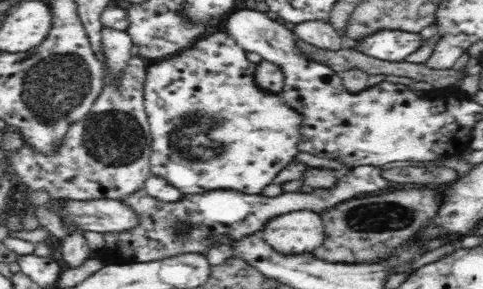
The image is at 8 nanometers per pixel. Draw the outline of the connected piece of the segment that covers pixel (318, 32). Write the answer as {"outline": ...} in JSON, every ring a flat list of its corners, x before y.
{"outline":[[308,20,307,22,300,22,295,25,294,33,299,39,317,48,341,49,341,36,337,34,337,30,329,21]]}

